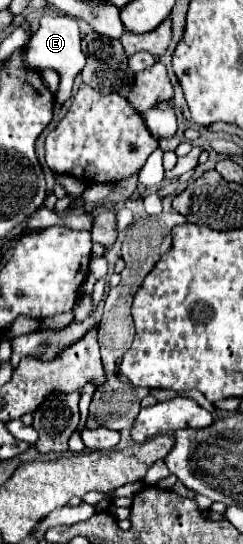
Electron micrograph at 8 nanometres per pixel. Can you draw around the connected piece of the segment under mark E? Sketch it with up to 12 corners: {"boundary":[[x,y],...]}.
{"boundary":[[43,16],[25,48],[37,70],[59,74],[63,104],[85,68],[77,20]]}

